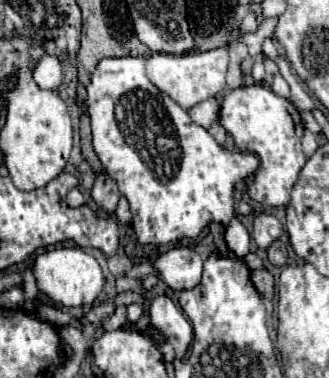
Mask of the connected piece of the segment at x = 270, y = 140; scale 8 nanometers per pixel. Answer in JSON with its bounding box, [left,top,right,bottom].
[221,84,307,206]

